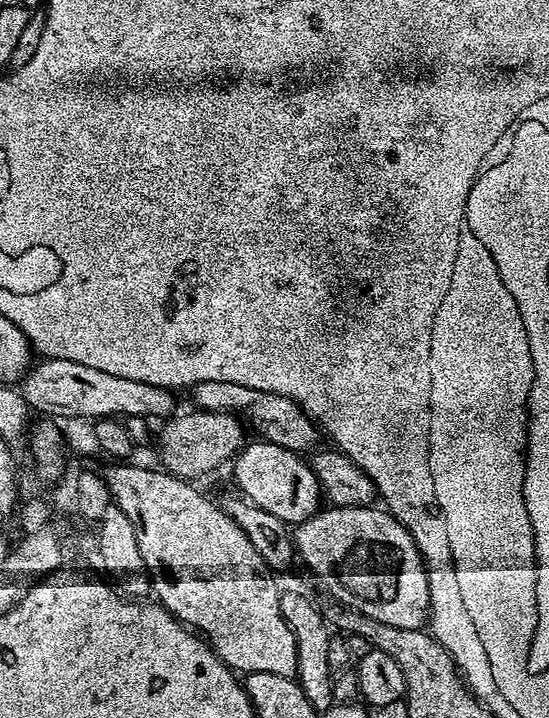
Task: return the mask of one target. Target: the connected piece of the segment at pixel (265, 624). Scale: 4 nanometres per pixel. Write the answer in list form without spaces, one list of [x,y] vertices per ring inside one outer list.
[[[113,463],[111,465],[113,468],[103,470],[102,477],[104,483],[107,484],[111,503],[122,509],[126,514],[126,518],[130,518],[130,523],[134,525],[134,534],[138,538],[138,550],[142,550],[142,562],[150,577],[150,588],[154,596],[156,592],[157,597],[155,596],[155,599],[160,607],[165,608],[175,620],[179,620],[181,624],[188,625],[189,628],[203,636],[212,645],[220,661],[227,664],[233,672],[237,674],[262,672],[295,677],[296,667],[298,666],[298,646],[286,618],[282,618],[282,606],[280,605],[281,585],[276,585],[275,578],[277,579],[277,577],[274,575],[273,569],[269,568],[268,563],[262,558],[262,554],[258,554],[258,550],[254,550],[254,542],[250,542],[250,538],[246,538],[246,534],[242,534],[242,526],[238,526],[238,522],[234,522],[234,518],[227,516],[219,503],[215,504],[214,501],[207,500],[196,489],[197,485],[195,483],[181,480],[180,477],[174,476],[170,472],[163,470],[155,472],[152,468],[139,468],[138,465],[132,463]]]

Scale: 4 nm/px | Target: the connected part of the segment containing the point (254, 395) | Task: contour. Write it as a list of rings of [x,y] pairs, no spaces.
[[[202,382],[191,389],[192,400],[197,409],[201,412],[231,412],[233,416],[239,416],[241,421],[249,429],[252,428],[261,440],[267,440],[274,446],[282,446],[286,450],[297,454],[308,454],[317,447],[316,432],[318,436],[318,425],[312,417],[300,409],[290,398],[286,398],[277,392],[263,392],[262,390],[250,390],[250,386],[237,386],[234,382]]]

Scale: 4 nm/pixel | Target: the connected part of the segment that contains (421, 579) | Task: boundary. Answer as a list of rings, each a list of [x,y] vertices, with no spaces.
[[[335,506],[325,507],[319,512],[315,512],[309,520],[295,525],[294,543],[298,553],[299,563],[304,563],[312,571],[312,576],[325,588],[327,595],[333,600],[338,600],[348,607],[356,609],[357,612],[366,614],[378,622],[386,622],[386,626],[398,626],[402,630],[414,630],[424,628],[430,620],[430,586],[428,585],[428,568],[424,565],[424,557],[420,555],[420,550],[415,544],[411,533],[402,522],[395,519],[392,513],[380,506],[369,506],[366,508],[338,508]]]

